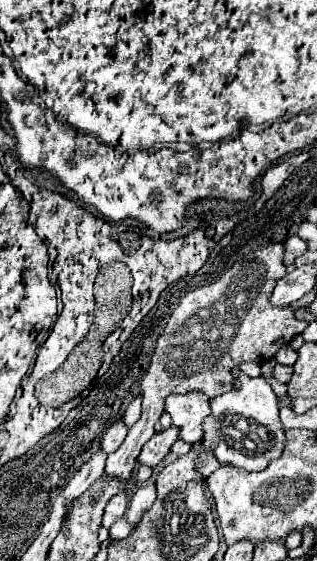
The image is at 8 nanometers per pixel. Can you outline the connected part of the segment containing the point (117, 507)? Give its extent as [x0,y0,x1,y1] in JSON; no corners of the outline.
[102,491,128,529]

